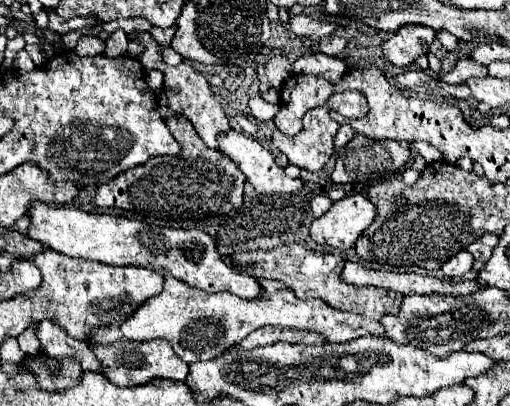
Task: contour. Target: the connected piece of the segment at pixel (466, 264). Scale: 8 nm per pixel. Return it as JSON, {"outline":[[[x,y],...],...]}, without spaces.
{"outline":[[[462,250],[456,256],[452,256],[446,264],[442,264],[442,272],[448,278],[460,278],[472,270],[472,262],[472,254],[468,250]]]}

